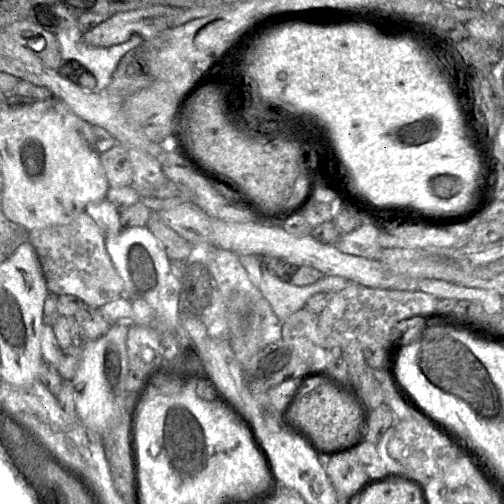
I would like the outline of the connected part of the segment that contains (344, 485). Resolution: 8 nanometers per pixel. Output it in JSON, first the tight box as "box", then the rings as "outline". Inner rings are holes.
{"box":[323,453,368,499],"outline":[[[352,453],[323,459],[326,474],[339,496],[346,499],[366,479],[368,475],[362,463]]]}

